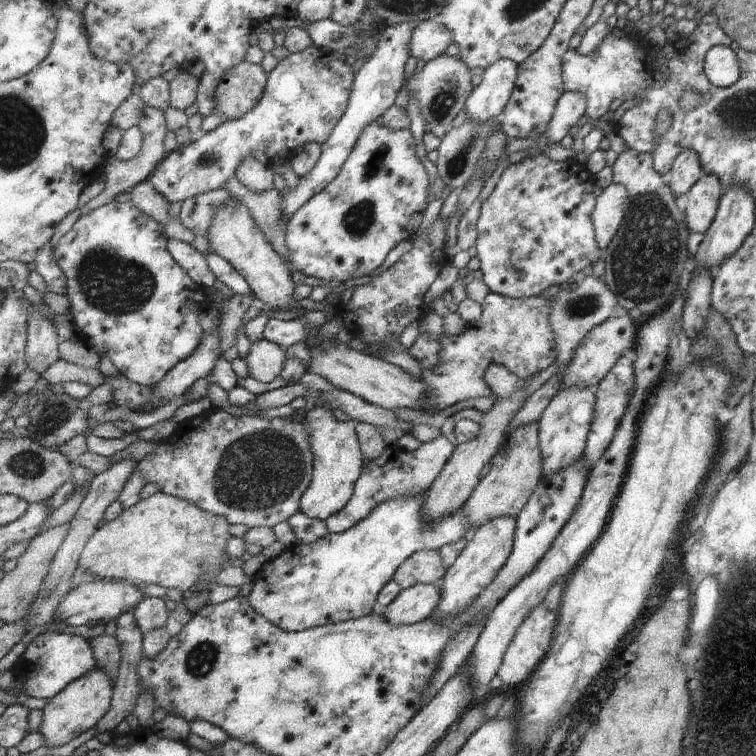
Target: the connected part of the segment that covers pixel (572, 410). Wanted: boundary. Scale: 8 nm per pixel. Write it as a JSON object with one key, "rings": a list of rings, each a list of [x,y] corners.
{"rings":[[[593,386],[565,387],[551,400],[549,407],[537,422],[540,427],[538,434],[544,461],[543,477],[573,467],[582,460],[598,407],[598,397],[595,390],[596,388]]]}

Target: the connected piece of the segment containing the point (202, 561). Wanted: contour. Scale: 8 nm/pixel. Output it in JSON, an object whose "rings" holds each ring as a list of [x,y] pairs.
{"rings":[[[162,490],[157,491],[154,495],[150,496],[147,499],[141,500],[136,506],[126,509],[120,518],[117,518],[115,521],[104,522],[101,528],[92,535],[92,538],[87,542],[86,548],[81,554],[81,559],[78,561],[78,568],[81,571],[88,572],[95,577],[92,582],[95,581],[113,581],[113,580],[129,580],[134,583],[146,583],[147,585],[161,585],[167,589],[176,589],[185,593],[189,591],[195,585],[195,582],[199,579],[199,576],[203,578],[209,578],[215,574],[221,564],[227,561],[229,554],[227,554],[227,540],[231,538],[229,534],[229,521],[226,520],[226,517],[218,516],[217,514],[208,512],[206,509],[200,508],[198,505],[192,504],[189,500],[184,500],[178,498],[177,496],[171,495],[170,493],[165,493]]]}

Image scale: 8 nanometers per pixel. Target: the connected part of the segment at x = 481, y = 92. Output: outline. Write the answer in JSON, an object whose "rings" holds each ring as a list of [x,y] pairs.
{"rings":[[[502,59],[483,70],[481,83],[467,100],[464,110],[467,118],[486,123],[501,116],[511,101],[518,66],[513,60]]]}

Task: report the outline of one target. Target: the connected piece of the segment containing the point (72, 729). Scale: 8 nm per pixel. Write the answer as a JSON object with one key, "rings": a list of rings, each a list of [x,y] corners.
{"rings":[[[95,668],[87,675],[69,684],[58,696],[47,702],[43,709],[43,720],[38,731],[46,741],[46,747],[69,744],[83,732],[96,728],[99,722],[110,712],[114,696],[114,679],[109,673]]]}

